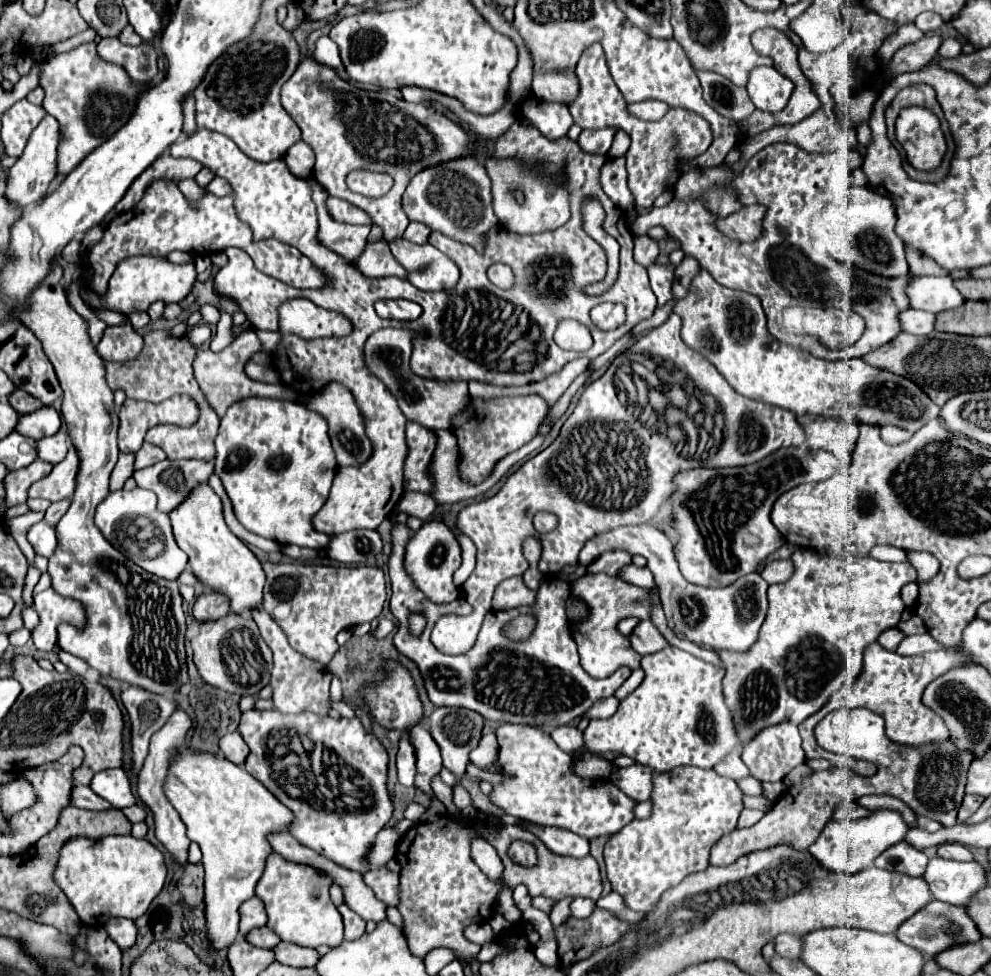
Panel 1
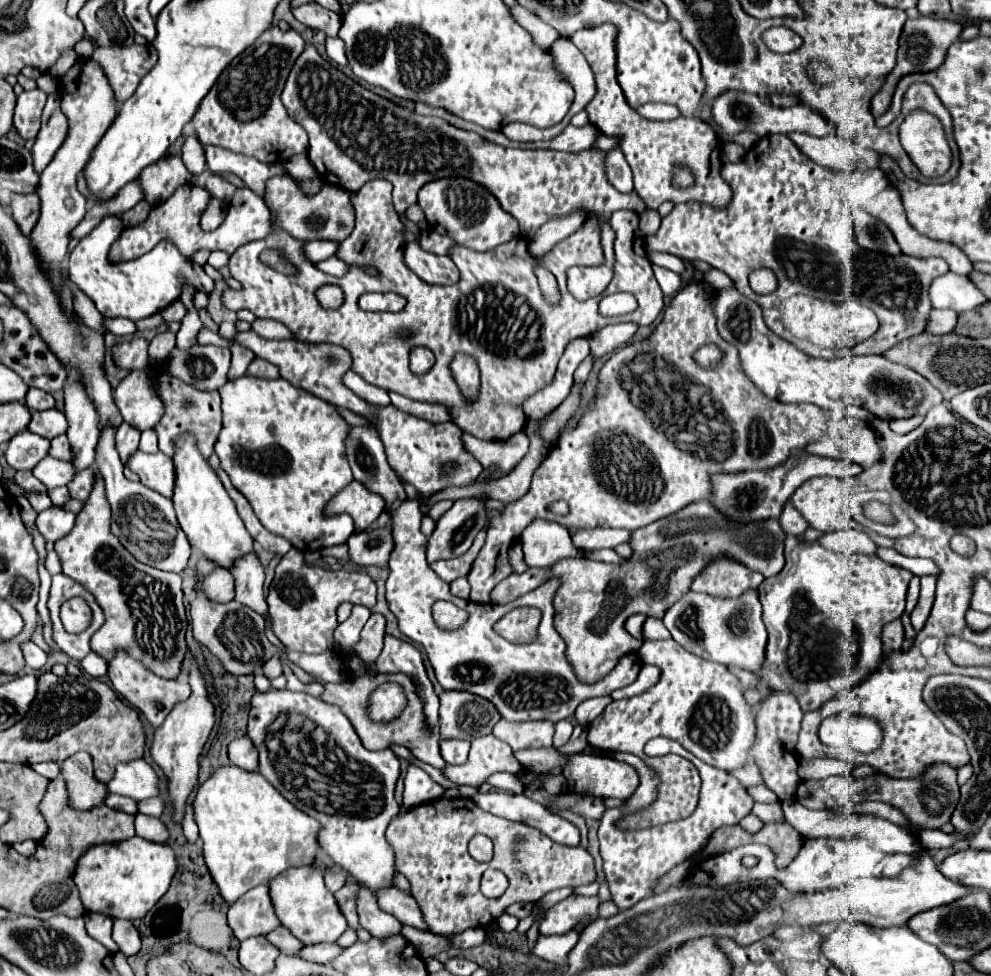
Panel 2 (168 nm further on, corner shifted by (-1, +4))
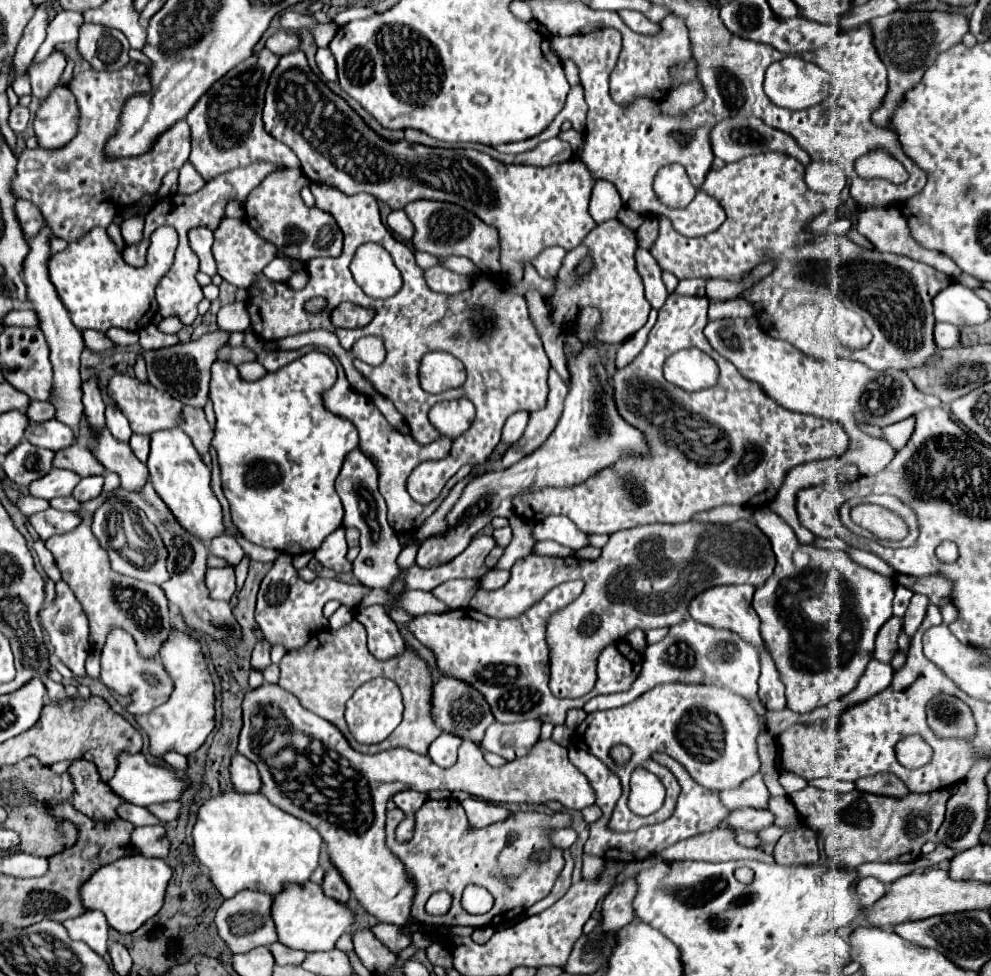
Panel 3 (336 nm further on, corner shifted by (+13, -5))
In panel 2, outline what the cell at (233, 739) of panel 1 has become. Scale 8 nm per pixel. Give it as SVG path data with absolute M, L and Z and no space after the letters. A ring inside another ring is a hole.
M247 735L231 741L227 747L227 753L233 765L245 771L257 771L257 749Z

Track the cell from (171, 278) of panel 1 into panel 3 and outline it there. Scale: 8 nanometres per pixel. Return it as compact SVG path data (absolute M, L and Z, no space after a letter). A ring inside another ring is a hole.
M93 228L77 242L69 242L63 252L49 256L49 280L53 282L63 306L67 308L71 322L79 330L91 328L107 332L109 328L117 326L139 332L157 314L157 308L151 306L155 300L155 286L161 276L167 274L167 270L171 268L177 245L178 235L175 228L157 228L151 234L147 264L143 268L133 268L117 252L105 228Z

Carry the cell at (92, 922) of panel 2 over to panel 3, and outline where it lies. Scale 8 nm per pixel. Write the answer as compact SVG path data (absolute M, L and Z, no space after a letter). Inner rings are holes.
M85 912L83 916L69 919L63 924L72 940L85 942L99 956L103 956L107 952L109 924L101 912Z

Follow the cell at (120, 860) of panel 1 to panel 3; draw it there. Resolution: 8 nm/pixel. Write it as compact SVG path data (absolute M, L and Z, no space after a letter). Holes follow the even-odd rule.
M129 856L129 858L117 860L115 864L99 868L81 886L81 900L87 910L103 912L111 928L115 928L121 934L131 934L139 930L141 924L157 916L157 910L163 906L169 880L171 880L171 868L165 860Z

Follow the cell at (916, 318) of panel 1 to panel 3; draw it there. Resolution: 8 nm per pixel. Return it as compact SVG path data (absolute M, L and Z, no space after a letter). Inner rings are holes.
M937 322L937 326L935 326L935 344L939 348L955 348L955 346L959 346L959 334L961 334L961 328L957 328L953 324Z

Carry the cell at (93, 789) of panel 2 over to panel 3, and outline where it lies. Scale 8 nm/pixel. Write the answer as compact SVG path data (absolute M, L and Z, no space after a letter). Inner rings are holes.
M75 760L69 768L69 774L73 776L73 782L75 782L75 794L71 798L71 804L73 808L77 808L81 814L89 816L89 818L95 818L97 822L113 822L117 820L117 804L121 804L123 800L119 800L119 796L115 792L111 792L109 784L101 780L99 772L97 772L97 766L89 760Z

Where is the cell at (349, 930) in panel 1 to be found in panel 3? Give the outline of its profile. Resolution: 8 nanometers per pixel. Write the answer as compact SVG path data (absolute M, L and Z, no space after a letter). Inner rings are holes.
M327 864L325 868L325 878L323 878L323 890L327 896L339 900L339 902L347 902L349 900L349 886L345 884L343 876L337 872L337 868L333 864Z

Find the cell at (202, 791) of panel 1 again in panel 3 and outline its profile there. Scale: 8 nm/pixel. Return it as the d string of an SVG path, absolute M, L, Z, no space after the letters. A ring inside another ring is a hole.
M223 792L209 798L199 808L193 842L199 862L209 868L211 882L223 898L231 898L245 888L275 896L287 884L303 884L319 866L321 854L321 836L315 828L285 814L263 794Z

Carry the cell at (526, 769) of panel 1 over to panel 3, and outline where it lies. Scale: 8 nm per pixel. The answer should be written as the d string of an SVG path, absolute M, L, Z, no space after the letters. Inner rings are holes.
M523 720L523 722L513 722L513 724L501 724L493 722L483 738L483 746L505 758L507 762L525 756L533 744L539 740L539 720Z

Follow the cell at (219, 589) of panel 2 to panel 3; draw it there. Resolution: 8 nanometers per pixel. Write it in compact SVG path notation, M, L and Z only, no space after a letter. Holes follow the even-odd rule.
M207 568L207 588L211 598L217 600L231 600L235 592L235 574L233 568Z

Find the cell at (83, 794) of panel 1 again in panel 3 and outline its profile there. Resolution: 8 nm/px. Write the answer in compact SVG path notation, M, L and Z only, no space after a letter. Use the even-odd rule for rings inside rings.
M121 804L119 808L117 808L117 812L119 812L119 816L123 818L123 820L129 820L131 824L135 824L135 826L149 826L149 824L161 824L161 820L157 820L157 816L153 816L147 808L143 808L143 806L135 806L135 804Z

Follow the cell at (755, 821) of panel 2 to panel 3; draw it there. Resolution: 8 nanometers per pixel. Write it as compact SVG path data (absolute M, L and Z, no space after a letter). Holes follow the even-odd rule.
M737 832L737 842L741 846L747 846L747 848L759 848L761 846L761 840L755 832Z

